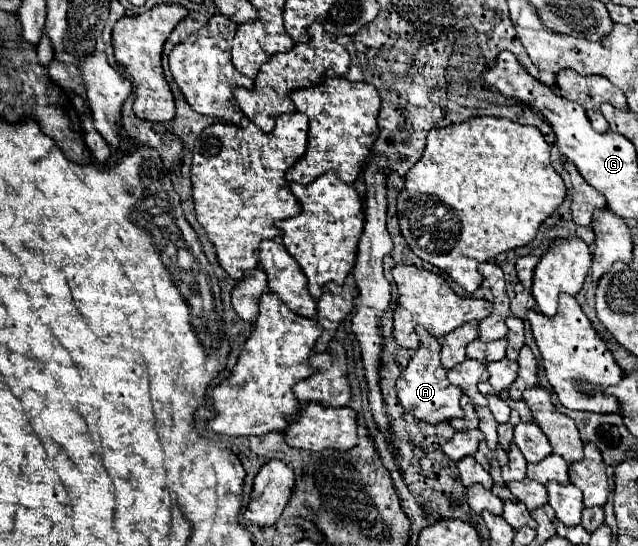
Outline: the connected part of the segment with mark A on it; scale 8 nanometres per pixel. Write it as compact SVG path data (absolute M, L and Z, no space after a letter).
M426 329L418 331L422 347L412 355L404 375L400 377L400 381L396 383L396 391L398 391L398 399L404 405L404 409L420 421L426 423L440 423L440 421L448 421L452 417L462 417L464 411L460 409L460 397L462 391L460 387L454 387L448 383L446 379L446 369L440 363L440 343L436 337L432 337Z

